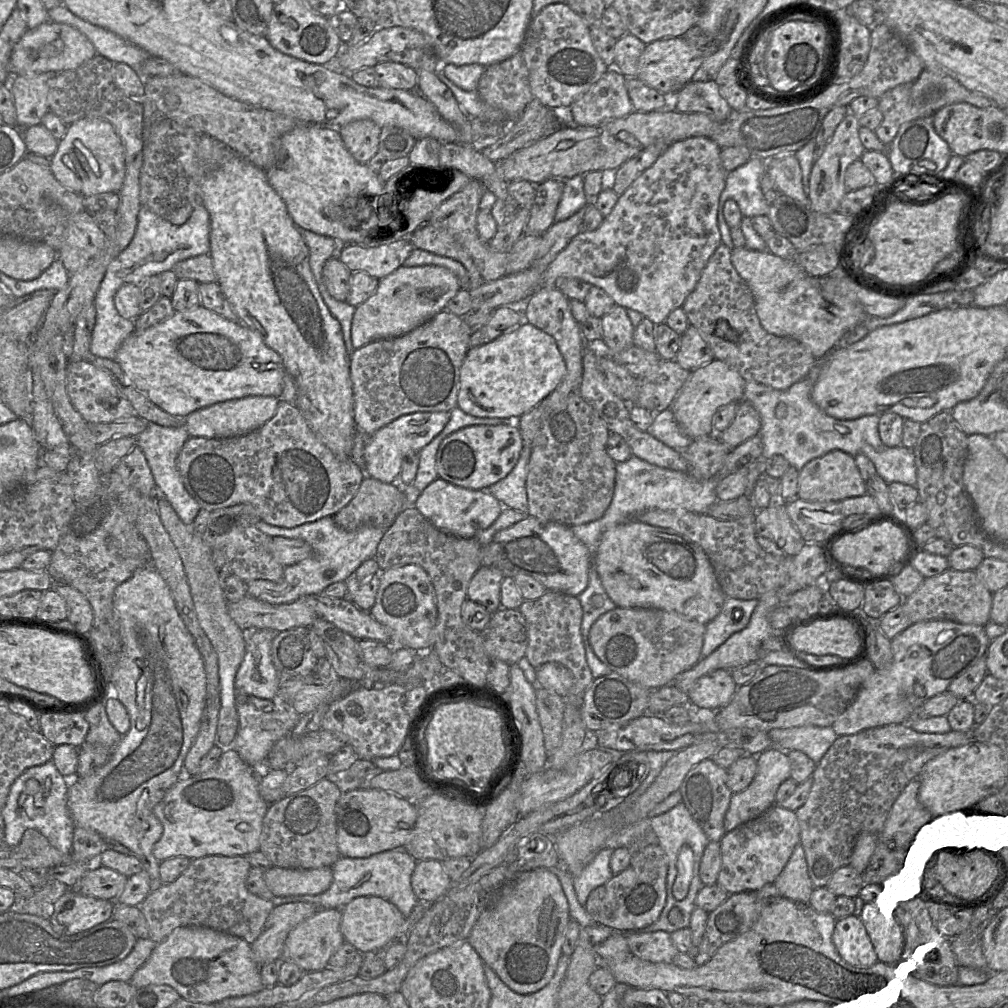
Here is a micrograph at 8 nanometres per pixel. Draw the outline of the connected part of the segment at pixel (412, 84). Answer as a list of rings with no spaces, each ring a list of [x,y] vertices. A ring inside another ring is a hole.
[[[381,62],[373,67],[377,86],[388,89],[416,90],[418,72],[397,62]]]

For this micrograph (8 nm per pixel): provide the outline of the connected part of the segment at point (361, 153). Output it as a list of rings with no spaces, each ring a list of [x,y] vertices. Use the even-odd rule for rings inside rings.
[[[356,120],[339,129],[346,149],[353,158],[366,164],[377,152],[381,128],[371,120]]]

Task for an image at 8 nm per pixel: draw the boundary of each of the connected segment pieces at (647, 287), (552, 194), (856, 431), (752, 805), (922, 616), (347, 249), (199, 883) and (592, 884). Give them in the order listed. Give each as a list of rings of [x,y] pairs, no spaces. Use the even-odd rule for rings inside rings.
[[[695,136],[685,140],[672,143],[648,169],[643,171],[624,191],[618,196],[617,202],[612,211],[603,217],[602,223],[593,231],[581,231],[576,234],[560,251],[555,259],[544,271],[537,271],[530,267],[514,274],[504,275],[500,279],[483,282],[479,287],[469,290],[472,311],[487,308],[496,309],[513,303],[524,303],[538,288],[542,286],[553,286],[559,277],[570,277],[583,280],[593,286],[604,290],[616,303],[626,309],[633,309],[648,318],[655,325],[664,323],[667,316],[676,308],[682,307],[688,295],[695,289],[703,269],[718,246],[722,243],[718,227],[718,205],[721,193],[726,184],[727,171],[724,169],[721,158],[721,148],[710,138]]]
[[[546,179],[536,184],[534,201],[525,226],[525,233],[541,235],[553,223],[554,216],[564,189],[564,180]]]
[[[818,363],[805,378],[794,383],[791,387],[785,390],[777,390],[764,384],[756,383],[756,386],[761,388],[754,389],[754,393],[758,394],[758,407],[764,412],[760,433],[758,433],[763,444],[762,459],[768,459],[773,456],[782,456],[787,460],[791,467],[800,471],[809,461],[823,456],[833,450],[841,450],[853,457],[858,454],[867,456],[873,462],[877,474],[887,484],[899,482],[916,487],[917,468],[915,465],[913,449],[907,448],[902,444],[896,447],[887,447],[882,443],[878,431],[880,415],[866,415],[852,420],[839,420],[827,415],[813,402],[811,398],[811,391],[817,375]],[[781,403],[785,404],[787,413],[785,417],[779,419],[776,417],[776,408]]]
[[[771,747],[757,756],[757,771],[751,784],[742,792],[732,795],[729,808],[724,819],[724,828],[730,832],[740,827],[763,813],[776,804],[776,793],[779,786],[789,779],[790,761],[787,752]]]
[[[947,569],[942,574],[925,578],[919,588],[903,598],[902,608],[912,624],[929,620],[949,620],[960,624],[985,626],[990,622],[993,593],[978,578],[975,571]]]
[[[410,236],[382,245],[340,244],[337,257],[350,271],[365,271],[380,280],[401,267],[414,248]]]
[[[213,855],[192,859],[187,869],[176,880],[151,891],[139,905],[148,925],[149,939],[160,943],[177,927],[203,926],[235,935],[252,944],[261,934],[275,905],[272,901],[248,891],[246,879],[250,868],[246,856]]]
[[[603,848],[595,858],[573,878],[578,902],[585,907],[588,896],[592,890],[608,882],[614,874],[610,868],[610,859],[613,849]]]

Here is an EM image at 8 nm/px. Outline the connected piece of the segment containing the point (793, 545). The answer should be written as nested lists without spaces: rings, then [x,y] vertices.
[[[774,499],[770,506],[756,511],[755,532],[773,541],[788,556],[799,553],[805,544],[780,499]]]

